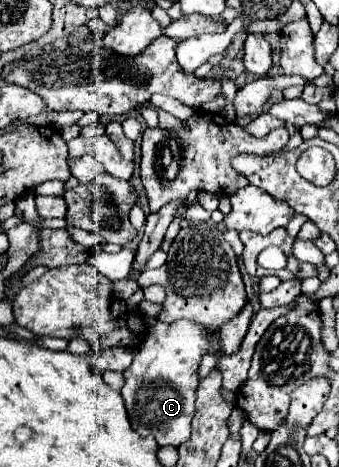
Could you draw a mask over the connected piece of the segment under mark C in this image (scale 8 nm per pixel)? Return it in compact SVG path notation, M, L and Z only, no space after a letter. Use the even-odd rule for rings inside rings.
M176 321L174 325L156 323L148 331L132 365L124 371L126 383L120 391L124 397L130 423L138 435L142 437L152 435L158 441L158 445L176 445L176 447L190 437L190 421L194 415L194 399L198 387L198 365L200 357L206 351L208 351L208 333L206 329L202 329L202 325L194 325L194 321Z

